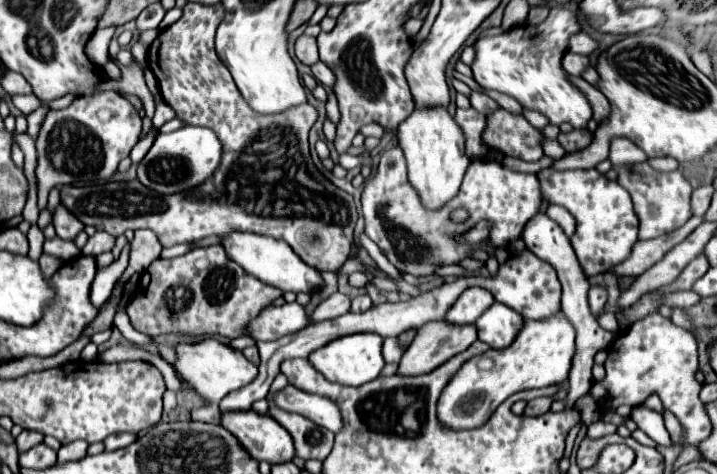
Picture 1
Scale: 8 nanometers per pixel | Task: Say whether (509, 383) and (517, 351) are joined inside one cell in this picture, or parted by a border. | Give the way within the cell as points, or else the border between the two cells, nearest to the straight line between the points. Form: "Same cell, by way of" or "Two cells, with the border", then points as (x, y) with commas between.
Same cell, by way of (511, 367)

